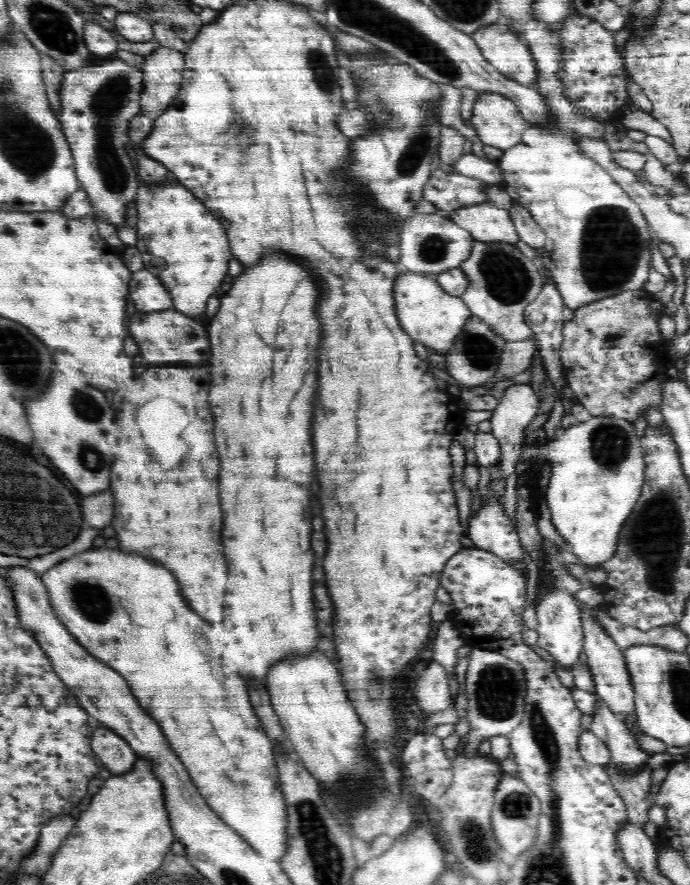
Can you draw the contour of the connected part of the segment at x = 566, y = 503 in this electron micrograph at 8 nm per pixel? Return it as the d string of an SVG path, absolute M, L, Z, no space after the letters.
M592 417L590 420L585 422L578 422L577 424L571 425L565 430L559 431L556 437L548 441L544 446L541 456L551 462L551 477L547 485L546 500L548 508L551 512L551 521L554 524L557 532L562 536L565 542L568 542L572 546L573 554L575 554L579 561L587 566L587 568L596 568L601 566L604 562L611 560L616 552L616 546L620 542L618 536L620 536L620 530L624 526L624 522L628 520L628 516L631 516L634 512L635 504L639 500L641 490L645 479L645 462L642 445L640 445L640 438L636 435L636 429L628 421L624 419L616 419L611 417Z

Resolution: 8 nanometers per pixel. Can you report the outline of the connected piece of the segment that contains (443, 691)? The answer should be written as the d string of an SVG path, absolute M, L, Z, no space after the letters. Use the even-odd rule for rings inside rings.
M430 662L419 668L419 676L416 684L416 702L422 711L429 713L440 712L446 710L451 703L451 694L449 688L448 673L444 670L443 666L436 662Z

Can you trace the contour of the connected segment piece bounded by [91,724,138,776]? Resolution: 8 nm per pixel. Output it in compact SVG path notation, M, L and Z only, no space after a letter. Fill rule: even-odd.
M101 724L93 734L91 748L112 776L130 772L138 758L122 737Z

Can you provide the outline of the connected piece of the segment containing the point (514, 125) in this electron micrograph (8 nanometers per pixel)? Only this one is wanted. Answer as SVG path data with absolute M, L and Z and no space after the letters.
M492 91L479 93L473 105L470 120L485 148L492 146L503 152L516 146L516 143L520 143L522 134L529 127L529 123L524 120L522 113L519 112L518 105L511 98L500 93L492 93Z

